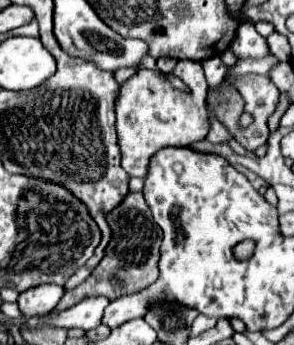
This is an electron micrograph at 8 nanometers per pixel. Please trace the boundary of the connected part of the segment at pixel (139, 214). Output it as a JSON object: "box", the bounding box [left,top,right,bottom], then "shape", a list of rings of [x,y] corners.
{"box":[57,192,163,310],"shape":[[[129,192],[125,200],[107,216],[107,222],[113,230],[113,238],[105,250],[105,258],[81,286],[65,292],[57,310],[65,310],[65,306],[73,306],[87,296],[105,296],[109,300],[115,300],[119,296],[135,294],[157,280],[159,244],[163,234],[151,216],[151,210],[143,198],[143,192]]]}

